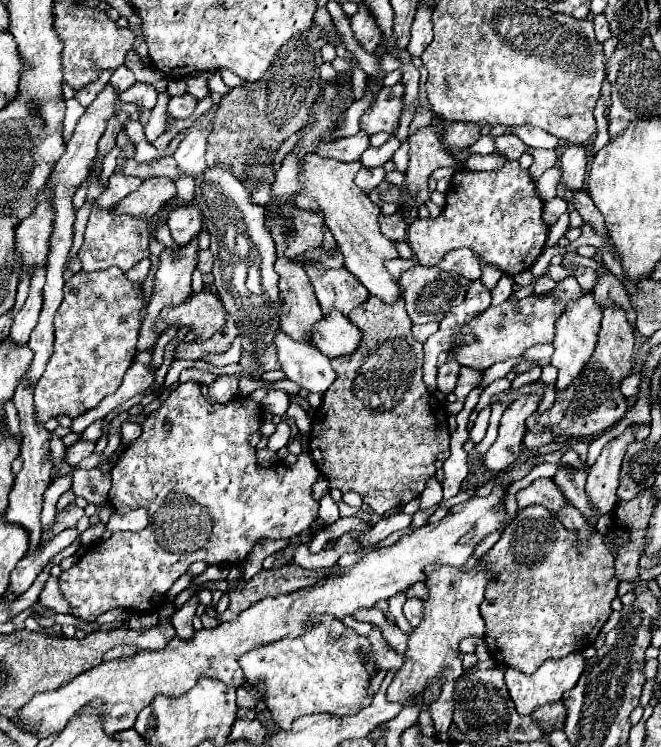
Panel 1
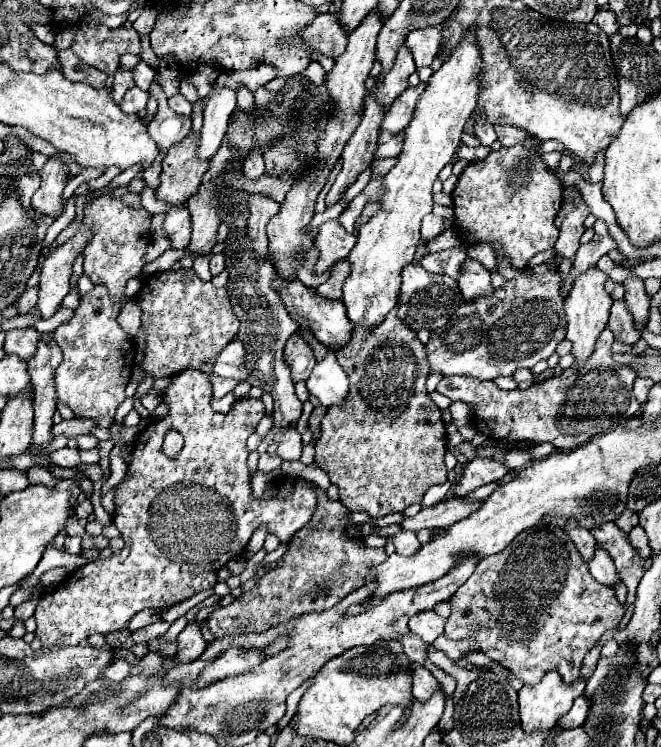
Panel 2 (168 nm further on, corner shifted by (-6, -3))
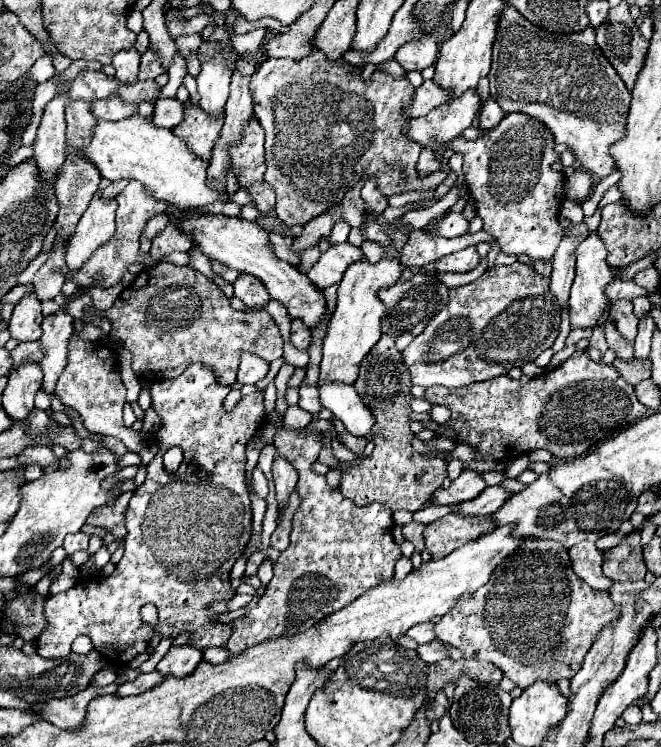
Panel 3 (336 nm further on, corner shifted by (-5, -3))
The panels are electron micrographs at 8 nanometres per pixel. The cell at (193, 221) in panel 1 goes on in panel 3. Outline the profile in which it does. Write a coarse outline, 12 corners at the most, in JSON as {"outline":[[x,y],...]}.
{"outline":[[177,223],[153,239],[151,255],[161,259],[173,251],[189,251],[191,237]]}

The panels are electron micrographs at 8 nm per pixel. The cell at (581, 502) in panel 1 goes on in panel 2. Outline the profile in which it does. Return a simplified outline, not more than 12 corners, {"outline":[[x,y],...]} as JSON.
{"outline":[[606,523],[592,529],[598,545],[612,557],[628,590],[622,630],[634,611],[636,589],[644,575],[644,557],[628,535]]}

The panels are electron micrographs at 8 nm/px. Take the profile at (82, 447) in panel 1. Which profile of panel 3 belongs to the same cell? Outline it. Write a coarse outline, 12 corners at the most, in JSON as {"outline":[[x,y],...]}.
{"outline":[[27,447],[19,461],[23,465],[47,467],[59,463],[51,447]]}

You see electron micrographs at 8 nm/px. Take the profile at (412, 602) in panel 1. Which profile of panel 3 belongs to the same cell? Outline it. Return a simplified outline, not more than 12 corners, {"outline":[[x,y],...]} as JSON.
{"outline":[[419,623],[407,631],[417,643],[431,643],[435,639],[435,623]]}

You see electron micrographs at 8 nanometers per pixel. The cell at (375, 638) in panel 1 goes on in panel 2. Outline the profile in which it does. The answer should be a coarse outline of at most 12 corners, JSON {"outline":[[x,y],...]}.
{"outline":[[414,665],[414,699],[426,703],[440,687],[422,665]]}

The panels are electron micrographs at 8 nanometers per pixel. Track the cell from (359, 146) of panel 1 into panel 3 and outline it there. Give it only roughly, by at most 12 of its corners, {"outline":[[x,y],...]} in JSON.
{"outline":[[477,91],[425,117],[409,119],[405,137],[437,147],[471,127]]}

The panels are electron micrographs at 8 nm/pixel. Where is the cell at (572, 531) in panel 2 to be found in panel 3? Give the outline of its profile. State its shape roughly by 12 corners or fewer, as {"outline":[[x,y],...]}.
{"outline":[[591,541],[569,549],[575,573],[593,589],[609,589],[603,555]]}

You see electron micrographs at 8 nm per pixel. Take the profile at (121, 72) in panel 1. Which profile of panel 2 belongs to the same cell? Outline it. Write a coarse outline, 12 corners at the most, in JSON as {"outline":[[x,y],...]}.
{"outline":[[144,61],[132,69],[136,85],[148,91],[156,69]]}

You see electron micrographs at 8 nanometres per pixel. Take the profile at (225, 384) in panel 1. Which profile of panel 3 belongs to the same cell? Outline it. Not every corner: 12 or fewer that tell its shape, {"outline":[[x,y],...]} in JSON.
{"outline":[[281,453],[273,461],[273,483],[283,507],[297,485],[297,469]]}

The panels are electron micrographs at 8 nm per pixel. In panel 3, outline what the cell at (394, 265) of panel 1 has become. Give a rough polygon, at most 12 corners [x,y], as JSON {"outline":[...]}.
{"outline":[[393,337],[359,365],[353,387],[375,417],[375,449],[341,471],[355,505],[419,511],[447,463],[411,445],[413,383]]}

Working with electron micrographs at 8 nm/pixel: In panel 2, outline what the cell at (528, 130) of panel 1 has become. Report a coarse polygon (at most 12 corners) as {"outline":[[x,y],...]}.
{"outline":[[494,125],[502,145],[526,139],[526,131],[512,125]]}

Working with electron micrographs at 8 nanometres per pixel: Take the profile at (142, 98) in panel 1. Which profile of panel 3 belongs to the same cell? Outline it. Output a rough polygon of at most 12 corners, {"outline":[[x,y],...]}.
{"outline":[[119,95],[93,103],[97,119],[121,121],[137,115],[139,103],[127,103]]}

